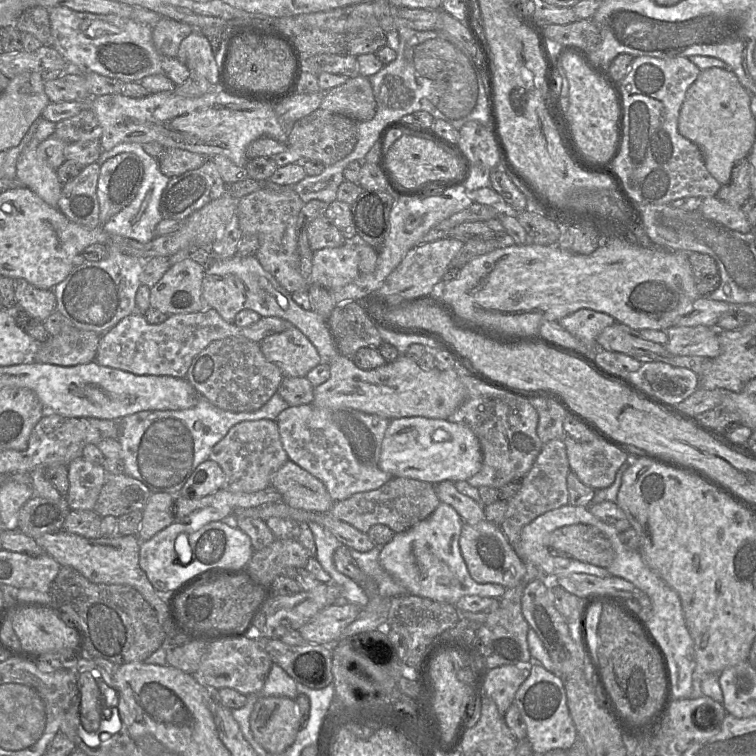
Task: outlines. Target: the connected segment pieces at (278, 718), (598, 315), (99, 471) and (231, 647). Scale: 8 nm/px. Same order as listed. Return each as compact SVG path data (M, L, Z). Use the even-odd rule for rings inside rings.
M262 696L249 718L255 741L272 755L285 752L295 741L302 718L295 700L283 696Z
M580 309L558 321L559 325L582 341L586 351L594 353L599 334L607 327L616 323L616 320L602 312L591 309Z
M83 457L73 460L67 468L69 490L65 497L69 508L94 511L107 471L103 466L86 461Z
M255 637L226 638L209 642L200 665L193 673L194 679L212 691L230 688L242 695L259 694L273 665L269 654L263 650Z

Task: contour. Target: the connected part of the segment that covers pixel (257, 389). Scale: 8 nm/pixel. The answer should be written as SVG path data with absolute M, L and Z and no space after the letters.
M227 337L211 343L201 351L193 359L186 378L200 397L222 410L241 413L255 412L264 406L278 392L285 377L278 366L266 359L259 343L244 337Z

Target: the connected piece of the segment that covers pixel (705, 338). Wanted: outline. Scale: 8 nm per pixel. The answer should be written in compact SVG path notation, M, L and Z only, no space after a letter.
M673 326L666 331L669 340L665 347L674 355L701 356L713 359L721 352L720 331L715 327Z

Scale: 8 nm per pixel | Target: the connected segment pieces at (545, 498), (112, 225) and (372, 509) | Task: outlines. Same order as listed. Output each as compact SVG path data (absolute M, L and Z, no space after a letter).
M564 439L548 441L529 473L521 479L521 489L507 501L507 512L500 527L510 545L515 548L522 529L540 515L569 504L567 476L570 473Z
M120 143L111 150L102 151L96 162L102 165L109 158L120 153L133 153L140 159L144 169L143 179L134 200L104 224L103 228L108 234L129 238L141 244L146 244L155 238L155 228L163 219L160 212L160 199L170 178L161 172L157 160L150 156L142 145L138 143Z
M394 477L376 490L356 493L347 499L335 501L330 514L364 533L376 524L386 525L395 533L400 533L426 519L439 504L434 484Z

